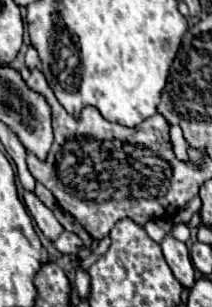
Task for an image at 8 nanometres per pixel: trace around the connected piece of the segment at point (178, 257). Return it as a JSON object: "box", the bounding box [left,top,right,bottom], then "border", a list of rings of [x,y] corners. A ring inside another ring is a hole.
{"box":[160,235,196,289],"border":[[[166,235],[160,245],[164,251],[164,259],[170,265],[174,277],[180,281],[184,289],[190,289],[196,279],[194,279],[194,265],[192,265],[188,247],[182,241],[174,239],[172,235]]]}

